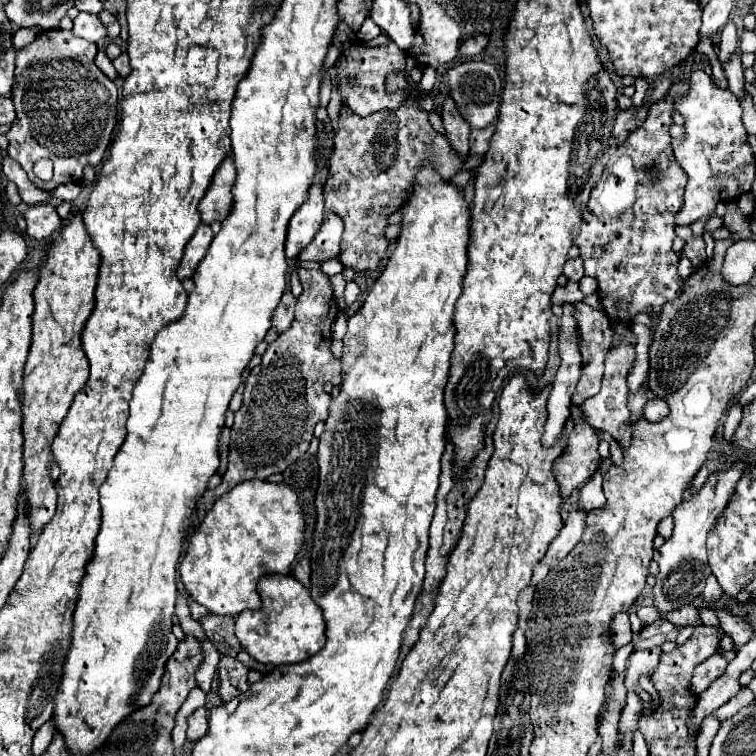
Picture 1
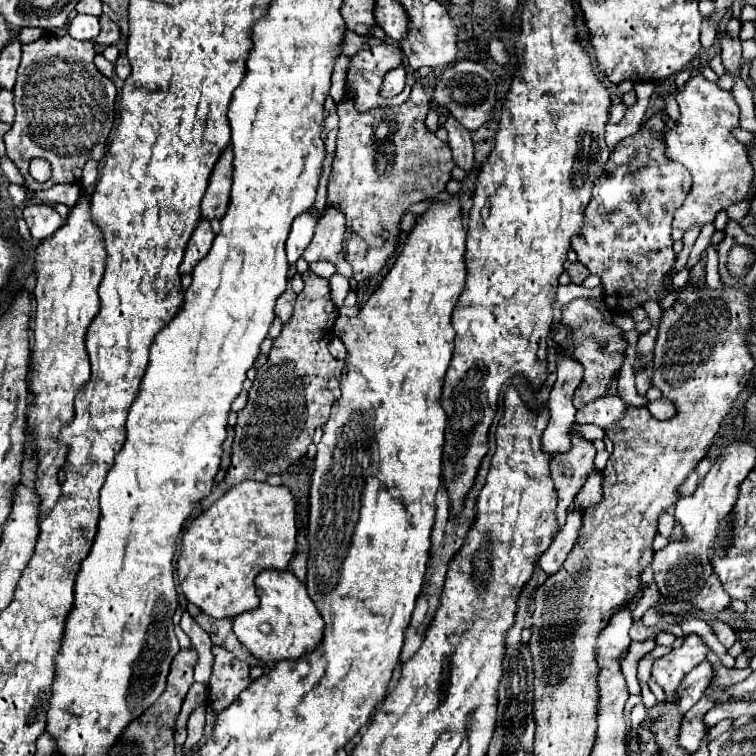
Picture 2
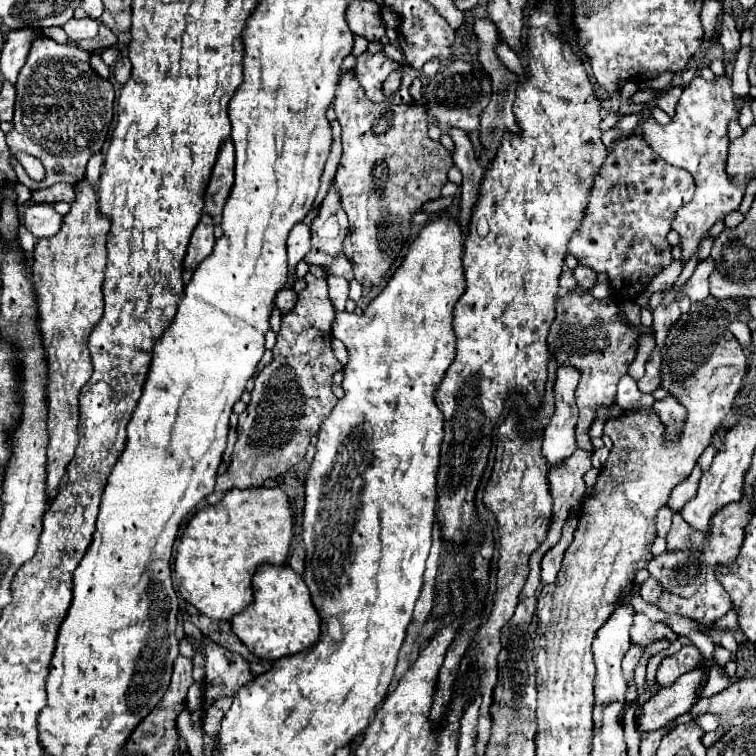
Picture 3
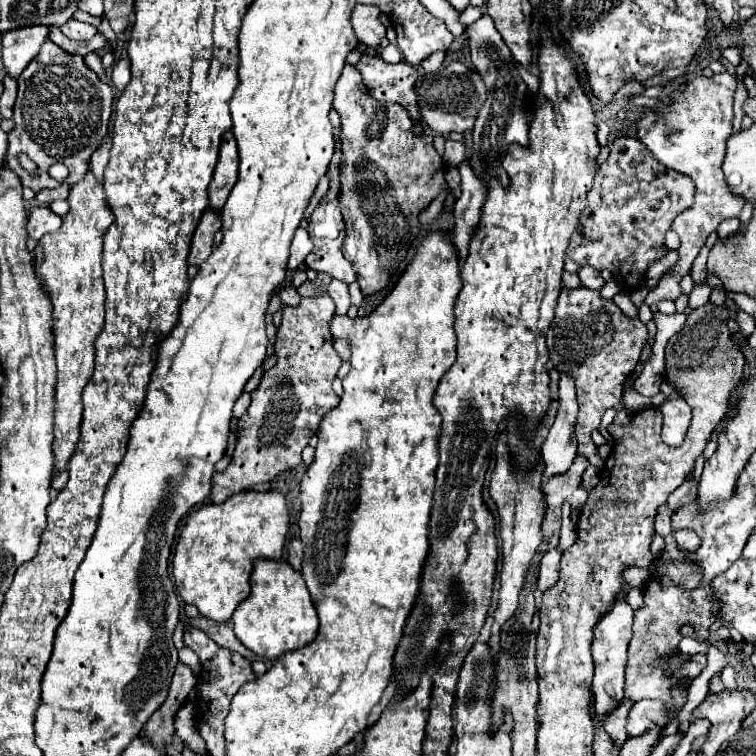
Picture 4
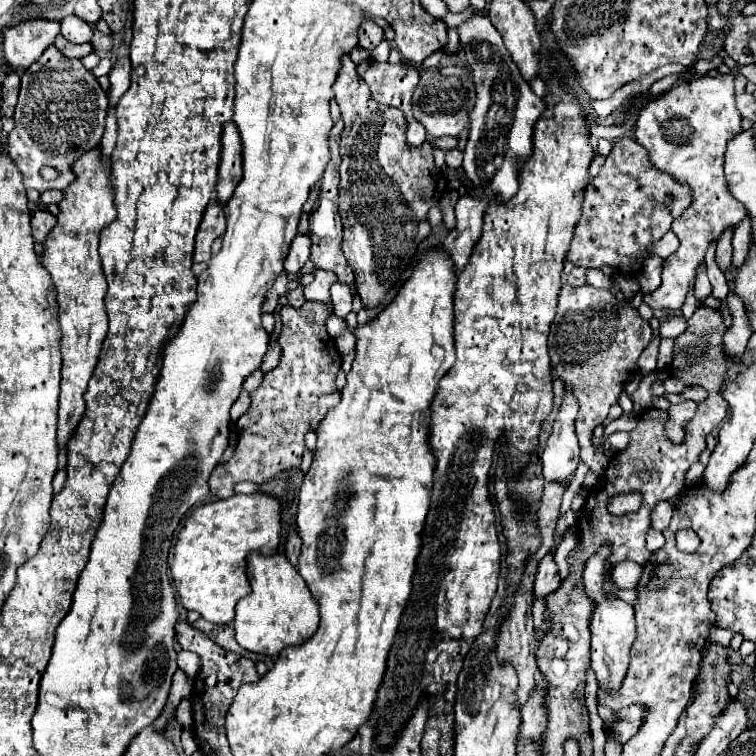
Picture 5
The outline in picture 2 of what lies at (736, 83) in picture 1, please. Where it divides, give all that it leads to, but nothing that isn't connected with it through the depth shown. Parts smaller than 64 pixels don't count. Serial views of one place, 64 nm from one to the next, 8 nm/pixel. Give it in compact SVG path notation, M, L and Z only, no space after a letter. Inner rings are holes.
M728 34L720 36L720 46L722 46L722 62L726 66L726 72L730 72L734 78L740 74L740 54L742 54L742 42L740 38L732 38Z

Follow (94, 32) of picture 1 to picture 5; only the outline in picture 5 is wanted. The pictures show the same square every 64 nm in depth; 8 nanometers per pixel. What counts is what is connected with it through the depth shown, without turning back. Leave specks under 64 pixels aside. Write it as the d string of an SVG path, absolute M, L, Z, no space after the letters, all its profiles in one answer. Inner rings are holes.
M66 16L60 22L60 26L62 26L62 36L72 44L84 44L84 42L90 42L92 38L92 28L76 16Z

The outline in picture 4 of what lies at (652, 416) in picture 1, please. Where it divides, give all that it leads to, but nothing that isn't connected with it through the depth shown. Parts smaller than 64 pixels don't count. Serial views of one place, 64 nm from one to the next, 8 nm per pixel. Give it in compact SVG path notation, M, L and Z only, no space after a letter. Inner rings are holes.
M684 398L668 400L660 406L660 410L664 416L662 440L668 442L670 446L680 446L686 436L686 430L690 426L690 418L692 418L690 404Z

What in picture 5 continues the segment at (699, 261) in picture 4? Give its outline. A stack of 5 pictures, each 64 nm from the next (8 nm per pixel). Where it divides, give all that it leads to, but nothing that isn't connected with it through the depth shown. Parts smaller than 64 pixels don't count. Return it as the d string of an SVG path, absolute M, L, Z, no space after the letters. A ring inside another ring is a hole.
M700 268L700 272L696 274L696 284L694 284L694 296L696 300L704 300L712 294L712 286L708 282L708 276L706 276L706 268Z

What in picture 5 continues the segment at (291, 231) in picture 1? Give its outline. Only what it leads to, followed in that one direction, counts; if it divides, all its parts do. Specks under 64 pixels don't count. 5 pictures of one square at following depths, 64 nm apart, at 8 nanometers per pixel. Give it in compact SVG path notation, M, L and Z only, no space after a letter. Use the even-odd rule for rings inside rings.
M298 234L292 244L290 244L290 252L284 258L284 268L288 274L298 274L300 268L304 266L304 262L310 258L310 238L304 234Z

